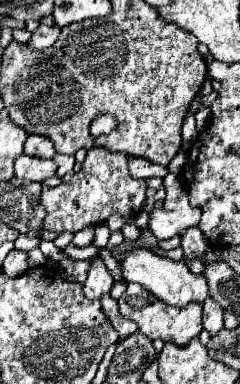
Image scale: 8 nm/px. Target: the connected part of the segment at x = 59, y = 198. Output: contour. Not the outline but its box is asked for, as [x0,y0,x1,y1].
[41,147,145,233]

